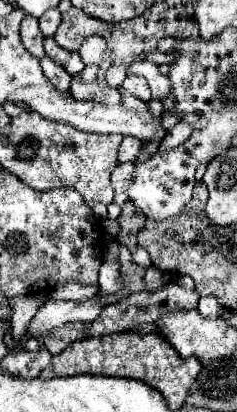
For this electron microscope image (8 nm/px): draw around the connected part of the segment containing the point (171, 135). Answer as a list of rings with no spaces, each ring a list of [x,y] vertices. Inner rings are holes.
[[[178,122],[164,138],[164,142],[160,142],[160,152],[162,150],[172,150],[176,146],[180,146],[182,142],[186,142],[188,138],[192,136],[192,124],[184,124],[184,122]]]

